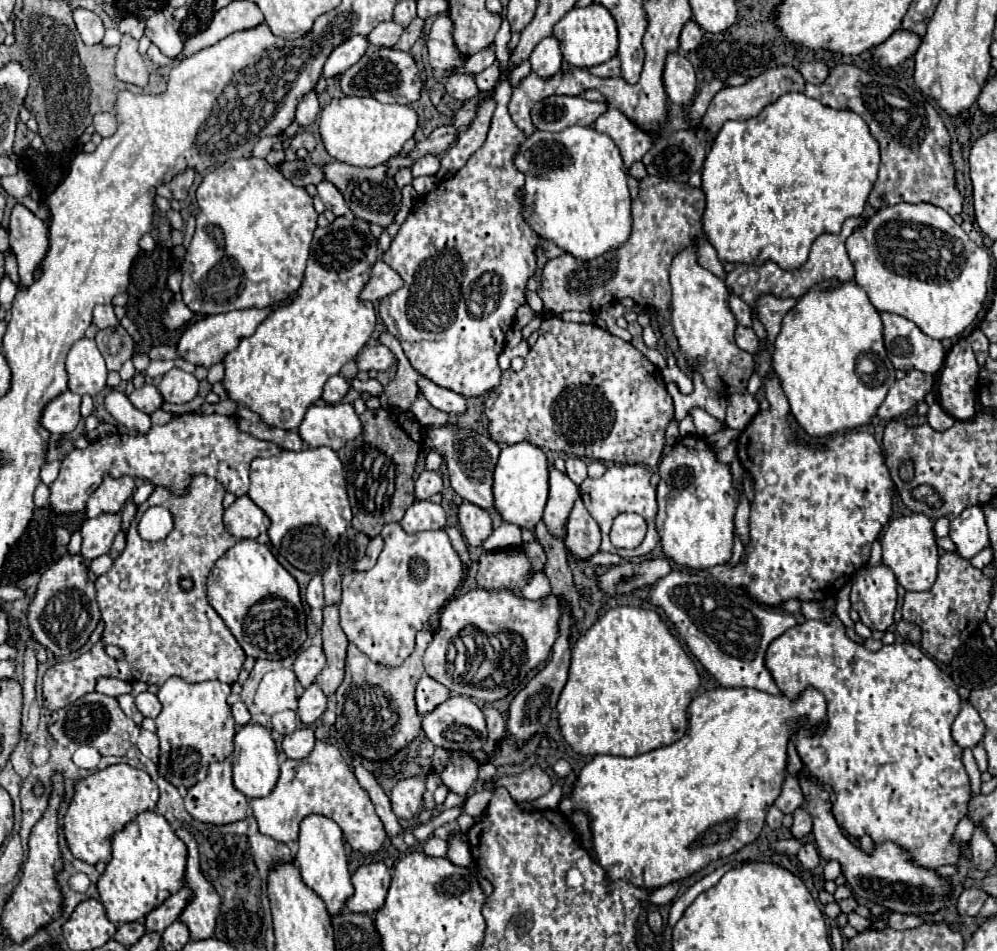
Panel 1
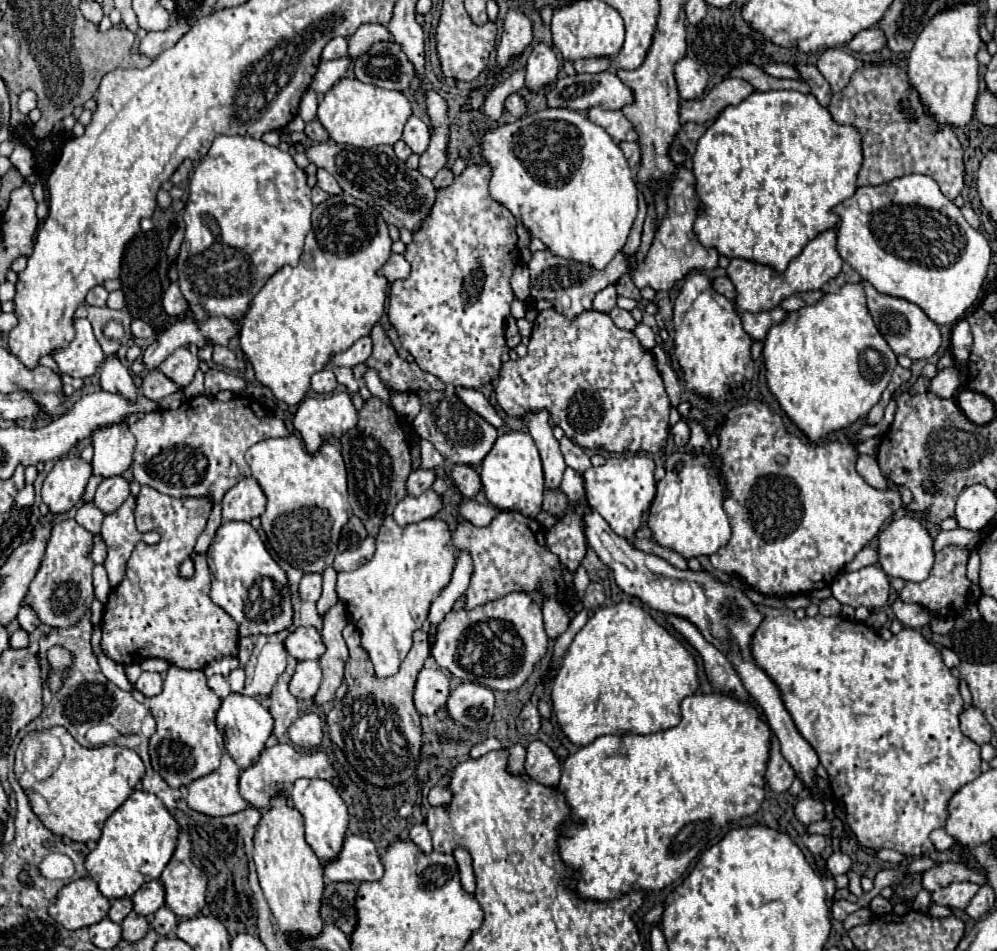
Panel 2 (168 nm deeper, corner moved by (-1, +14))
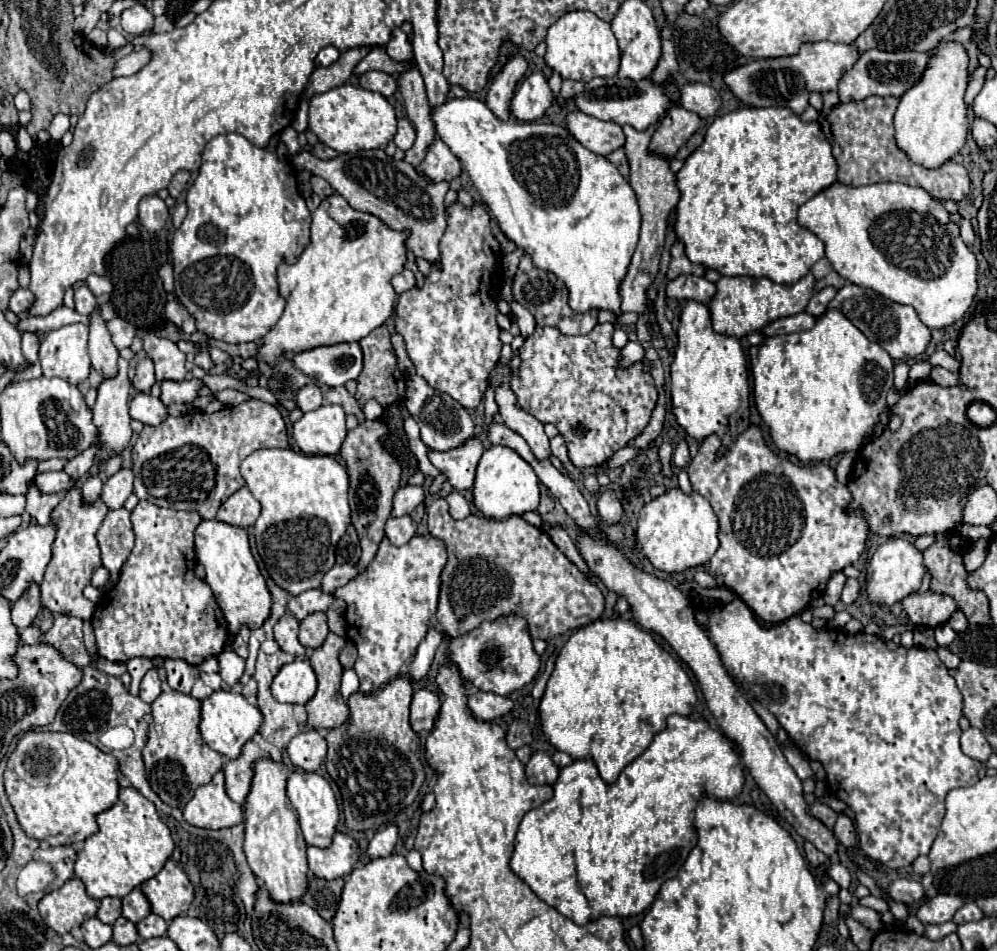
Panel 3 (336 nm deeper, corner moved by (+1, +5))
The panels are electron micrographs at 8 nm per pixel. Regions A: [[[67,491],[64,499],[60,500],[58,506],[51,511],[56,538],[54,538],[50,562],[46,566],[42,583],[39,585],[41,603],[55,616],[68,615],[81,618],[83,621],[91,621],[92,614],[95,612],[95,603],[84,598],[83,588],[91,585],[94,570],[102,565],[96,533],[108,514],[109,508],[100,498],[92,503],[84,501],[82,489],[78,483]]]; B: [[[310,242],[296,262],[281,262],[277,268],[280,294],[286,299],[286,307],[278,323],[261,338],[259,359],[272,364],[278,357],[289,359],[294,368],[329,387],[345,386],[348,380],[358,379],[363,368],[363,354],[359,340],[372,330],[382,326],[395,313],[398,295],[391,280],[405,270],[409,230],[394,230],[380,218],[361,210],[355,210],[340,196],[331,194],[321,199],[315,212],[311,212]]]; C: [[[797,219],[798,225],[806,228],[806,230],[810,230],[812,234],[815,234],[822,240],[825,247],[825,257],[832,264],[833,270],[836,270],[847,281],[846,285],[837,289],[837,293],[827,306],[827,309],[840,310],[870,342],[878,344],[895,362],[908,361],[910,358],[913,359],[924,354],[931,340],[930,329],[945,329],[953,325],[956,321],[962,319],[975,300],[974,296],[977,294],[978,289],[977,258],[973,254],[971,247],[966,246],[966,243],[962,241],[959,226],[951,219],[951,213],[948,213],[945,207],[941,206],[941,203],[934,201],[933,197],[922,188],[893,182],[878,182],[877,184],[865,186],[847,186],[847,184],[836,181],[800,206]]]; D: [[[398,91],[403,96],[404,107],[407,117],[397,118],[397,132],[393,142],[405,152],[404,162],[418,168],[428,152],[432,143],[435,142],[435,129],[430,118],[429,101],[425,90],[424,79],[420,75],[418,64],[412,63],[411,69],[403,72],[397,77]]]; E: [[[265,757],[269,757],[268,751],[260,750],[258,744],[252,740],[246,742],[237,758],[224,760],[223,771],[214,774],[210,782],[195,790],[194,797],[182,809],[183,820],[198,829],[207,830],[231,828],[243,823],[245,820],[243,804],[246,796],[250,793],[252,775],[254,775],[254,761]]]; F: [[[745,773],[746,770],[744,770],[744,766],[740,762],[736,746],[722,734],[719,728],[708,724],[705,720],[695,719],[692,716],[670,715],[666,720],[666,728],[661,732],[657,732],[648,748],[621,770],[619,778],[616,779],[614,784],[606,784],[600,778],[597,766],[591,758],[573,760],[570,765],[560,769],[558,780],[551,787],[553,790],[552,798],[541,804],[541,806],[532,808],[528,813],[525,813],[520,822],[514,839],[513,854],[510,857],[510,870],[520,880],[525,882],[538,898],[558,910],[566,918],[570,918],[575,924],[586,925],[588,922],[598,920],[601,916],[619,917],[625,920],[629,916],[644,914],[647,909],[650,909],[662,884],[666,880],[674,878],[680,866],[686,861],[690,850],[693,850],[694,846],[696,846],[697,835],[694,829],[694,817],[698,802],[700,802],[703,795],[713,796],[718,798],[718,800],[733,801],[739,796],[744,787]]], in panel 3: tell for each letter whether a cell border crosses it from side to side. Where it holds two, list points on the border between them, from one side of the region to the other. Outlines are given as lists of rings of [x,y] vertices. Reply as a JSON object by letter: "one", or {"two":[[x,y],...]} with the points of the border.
{"A":"one","B":{"two":[[358,342],[340,341],[336,344],[320,344],[313,348],[298,351],[289,359]]},"C":{"two":[[847,283],[870,287],[897,303],[909,304],[917,316],[931,328]]},"D":{"two":[[407,116],[414,128],[415,138],[413,144],[405,153]]},"E":{"two":[[223,771],[225,793],[242,805]]},"F":"one"}

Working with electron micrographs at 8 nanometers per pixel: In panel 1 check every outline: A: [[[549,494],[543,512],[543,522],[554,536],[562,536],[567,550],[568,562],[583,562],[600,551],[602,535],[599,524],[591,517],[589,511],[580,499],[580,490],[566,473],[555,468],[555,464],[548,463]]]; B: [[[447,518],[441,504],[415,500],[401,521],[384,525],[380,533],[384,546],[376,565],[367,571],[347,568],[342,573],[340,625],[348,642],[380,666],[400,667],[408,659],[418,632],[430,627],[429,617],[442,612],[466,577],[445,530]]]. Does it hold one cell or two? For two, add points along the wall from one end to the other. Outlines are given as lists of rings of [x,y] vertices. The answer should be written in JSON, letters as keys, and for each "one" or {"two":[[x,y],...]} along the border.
{"A":{"two":[[579,498],[573,503],[570,513],[566,518],[563,536]]},"B":{"two":[[398,522],[405,531],[410,533],[420,530],[444,529]]}}

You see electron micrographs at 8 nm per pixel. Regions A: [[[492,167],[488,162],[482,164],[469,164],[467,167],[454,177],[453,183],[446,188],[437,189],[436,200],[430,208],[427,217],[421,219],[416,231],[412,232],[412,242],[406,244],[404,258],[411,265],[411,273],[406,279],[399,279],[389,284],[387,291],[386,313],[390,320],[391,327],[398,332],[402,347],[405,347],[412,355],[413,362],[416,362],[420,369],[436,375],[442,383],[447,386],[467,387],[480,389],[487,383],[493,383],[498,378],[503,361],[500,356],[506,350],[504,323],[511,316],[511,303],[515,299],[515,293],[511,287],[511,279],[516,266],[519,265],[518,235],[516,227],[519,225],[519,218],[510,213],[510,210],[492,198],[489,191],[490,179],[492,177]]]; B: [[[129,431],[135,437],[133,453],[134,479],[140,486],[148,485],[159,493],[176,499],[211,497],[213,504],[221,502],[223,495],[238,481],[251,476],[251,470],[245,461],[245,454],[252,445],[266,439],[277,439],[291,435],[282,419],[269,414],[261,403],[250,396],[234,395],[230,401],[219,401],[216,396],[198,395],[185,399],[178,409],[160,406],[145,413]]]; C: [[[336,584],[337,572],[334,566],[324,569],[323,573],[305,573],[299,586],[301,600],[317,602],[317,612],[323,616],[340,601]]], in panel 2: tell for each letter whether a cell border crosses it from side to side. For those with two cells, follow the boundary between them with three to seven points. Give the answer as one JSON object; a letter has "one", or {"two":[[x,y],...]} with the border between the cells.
{"A":"one","B":"one","C":{"two":[[321,573],[322,588],[317,602]]}}

